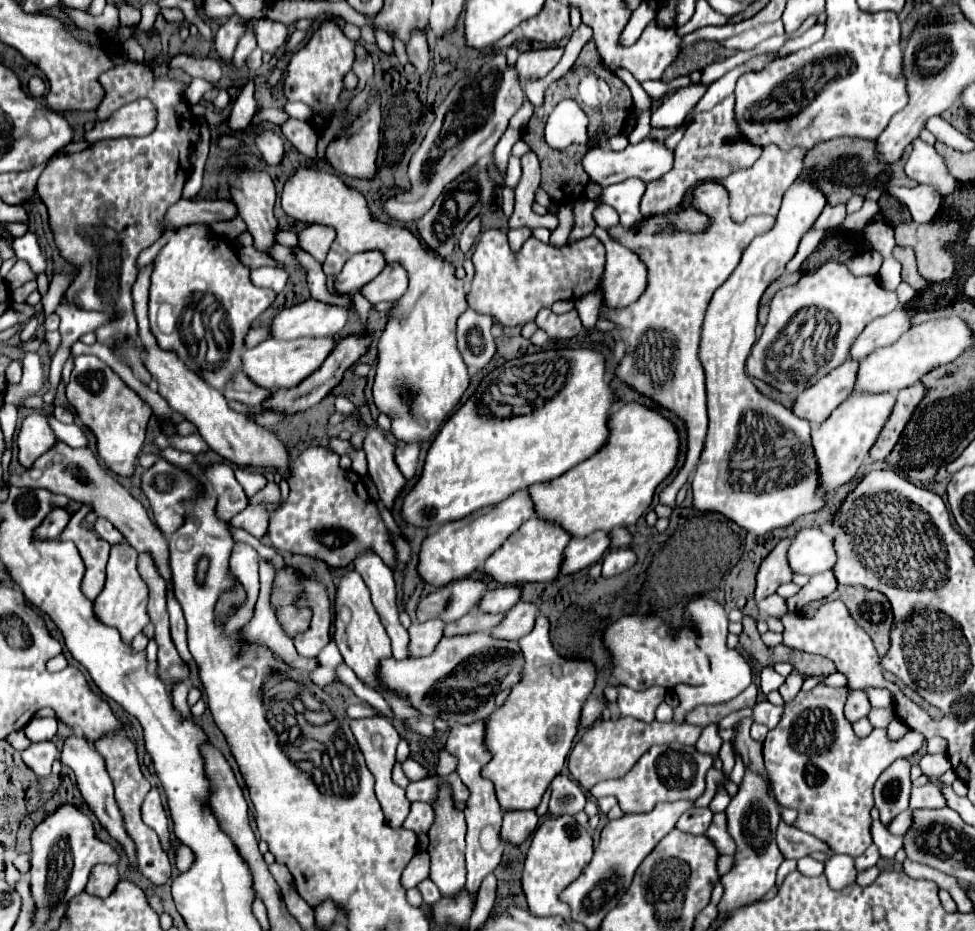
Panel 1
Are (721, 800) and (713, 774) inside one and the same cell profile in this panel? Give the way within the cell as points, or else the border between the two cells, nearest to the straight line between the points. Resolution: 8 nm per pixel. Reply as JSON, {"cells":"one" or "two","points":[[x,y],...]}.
{"cells":"two","points":[[708,808],[709,804],[711,803],[715,795],[718,793],[719,787],[725,786]]}

